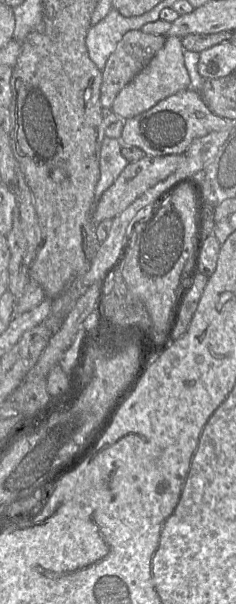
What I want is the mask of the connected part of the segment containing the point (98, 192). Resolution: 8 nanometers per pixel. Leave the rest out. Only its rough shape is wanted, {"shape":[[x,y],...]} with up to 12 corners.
{"shape":[[103,139],[93,216],[103,193],[129,163],[121,140]]}

